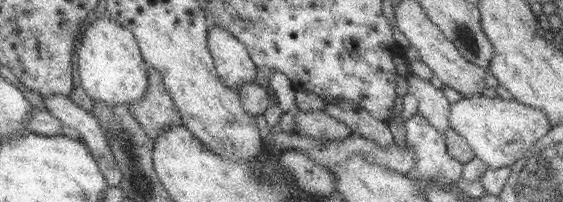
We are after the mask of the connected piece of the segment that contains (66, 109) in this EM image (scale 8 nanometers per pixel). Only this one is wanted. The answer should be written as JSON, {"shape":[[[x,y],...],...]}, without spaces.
{"shape":[[[53,94],[43,97],[46,110],[54,115],[63,126],[73,127],[80,133],[80,140],[91,151],[107,185],[118,186],[121,183],[121,172],[113,153],[110,152],[105,134],[99,127],[97,118],[89,111],[82,109],[68,96]]]}

